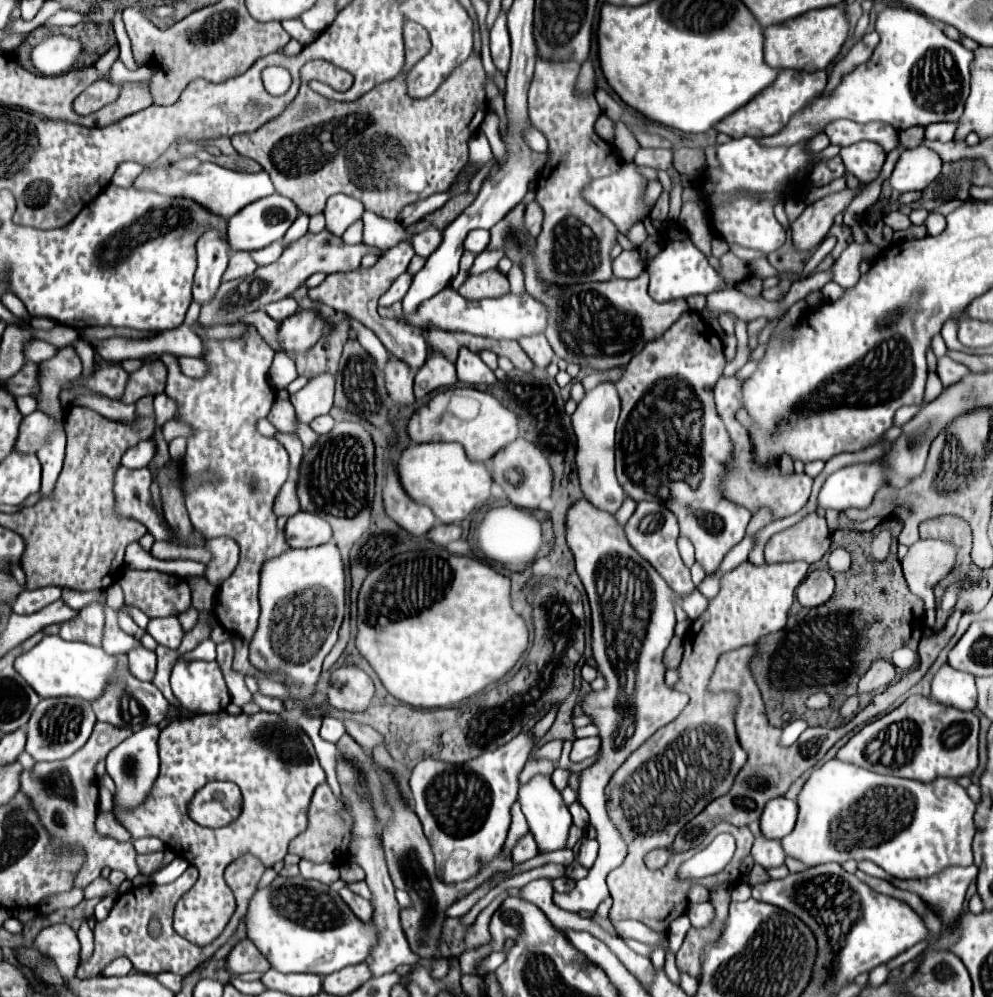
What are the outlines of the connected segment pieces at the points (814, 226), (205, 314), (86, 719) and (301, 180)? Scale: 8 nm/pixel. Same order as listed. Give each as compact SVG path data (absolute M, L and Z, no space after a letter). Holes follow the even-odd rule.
M864 183L858 185L858 189L846 187L844 191L826 195L818 199L816 203L808 205L804 213L790 225L792 227L792 239L794 247L800 251L808 251L822 243L822 239L828 235L828 229L832 227L832 221L838 213L844 213L850 201L864 191Z
M326 229L318 235L306 233L298 241L290 243L284 247L284 253L280 255L278 261L272 265L258 267L252 275L246 275L242 279L234 279L228 283L222 283L210 303L206 303L200 309L198 315L198 325L202 327L212 327L212 325L232 325L238 323L244 315L254 313L262 309L268 303L274 303L278 299L284 299L292 295L310 275L322 271L322 273L338 273L338 271L350 271L360 267L360 259L366 253L374 253L376 256L381 255L381 251L376 247L370 247L363 243L360 245L346 245L340 237L334 237Z
M40 699L28 721L26 751L36 761L58 761L76 753L90 737L96 717L86 699Z
M472 51L468 61L456 67L440 85L440 89L426 99L412 99L408 95L404 73L400 73L392 81L376 85L352 103L338 103L308 89L306 97L300 93L296 101L292 101L278 117L270 119L260 129L234 135L232 145L240 155L246 155L260 163L262 169L274 169L276 191L290 197L306 215L322 213L330 195L344 193L360 199L366 211L372 211L384 219L396 219L406 205L450 189L460 169L468 163L468 139L480 127L488 107L484 93L486 77L480 55ZM300 105L310 105L314 109L314 115L296 119L296 107Z

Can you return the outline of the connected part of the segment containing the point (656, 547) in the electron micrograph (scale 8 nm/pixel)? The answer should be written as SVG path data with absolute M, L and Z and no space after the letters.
M640 501L636 505L634 515L628 519L628 523L624 525L624 533L628 543L662 575L662 579L670 585L670 589L674 593L678 593L678 597L686 597L690 595L696 587L690 579L690 571L688 567L682 563L680 555L678 555L678 547L676 547L676 539L678 539L678 521L676 517L666 511L662 505L652 503L652 501Z

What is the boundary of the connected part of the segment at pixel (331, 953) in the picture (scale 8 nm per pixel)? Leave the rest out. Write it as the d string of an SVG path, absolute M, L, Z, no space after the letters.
M276 877L268 887L258 889L248 903L246 911L246 937L256 945L256 949L270 961L276 971L282 973L316 973L330 975L348 965L358 965L366 961L374 941L376 931L372 923L362 923L342 897L320 881L308 881L304 877Z

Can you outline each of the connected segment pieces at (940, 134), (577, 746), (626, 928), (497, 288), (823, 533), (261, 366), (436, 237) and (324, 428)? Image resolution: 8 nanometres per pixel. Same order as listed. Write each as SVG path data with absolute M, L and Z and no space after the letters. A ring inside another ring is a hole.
M934 123L926 127L926 139L928 141L950 141L954 139L956 123Z
M586 737L586 739L576 739L572 745L572 753L570 753L570 761L572 763L580 763L592 755L598 753L600 747L600 739L598 737Z
M612 921L612 925L622 939L636 939L650 945L658 945L666 939L666 933L654 933L638 921Z
M496 269L472 275L464 281L464 285L458 289L462 297L466 299L484 299L484 297L502 297L510 293L510 283L508 279L498 273Z
M812 513L786 531L772 535L766 543L764 559L766 563L816 563L830 549L830 545L830 531L826 527L826 519Z
M248 325L246 331L236 337L236 339L202 339L204 345L204 355L202 359L208 365L208 371L204 377L192 379L186 377L178 369L178 361L174 355L162 353L160 359L168 367L168 381L166 381L166 393L168 397L176 399L178 403L178 421L184 421L194 427L194 435L188 437L188 449L182 461L182 471L188 475L188 489L186 489L186 509L190 515L190 521L194 529L202 531L208 539L214 537L232 537L240 545L240 563L234 569L234 573L220 585L218 601L216 607L212 609L218 623L230 631L238 633L244 639L250 641L254 635L254 629L258 627L258 615L260 615L260 605L258 605L258 581L260 581L260 569L262 563L270 557L276 557L288 549L284 533L276 529L276 515L272 511L274 499L280 491L280 487L288 479L288 453L286 449L270 437L264 437L256 431L256 421L266 417L272 403L274 403L274 391L268 383L268 369L272 365L274 351L266 341L258 335L254 325ZM204 473L212 473L210 481L204 481Z
M428 227L428 229L424 229L422 233L410 237L410 241L412 241L412 247L416 249L418 255L428 257L428 255L430 255L434 249L438 249L438 245L442 243L442 231L436 229L436 227Z
M322 415L322 417L316 417L310 427L314 429L314 433L322 435L322 433L328 433L332 427L334 427L334 419L330 415Z

